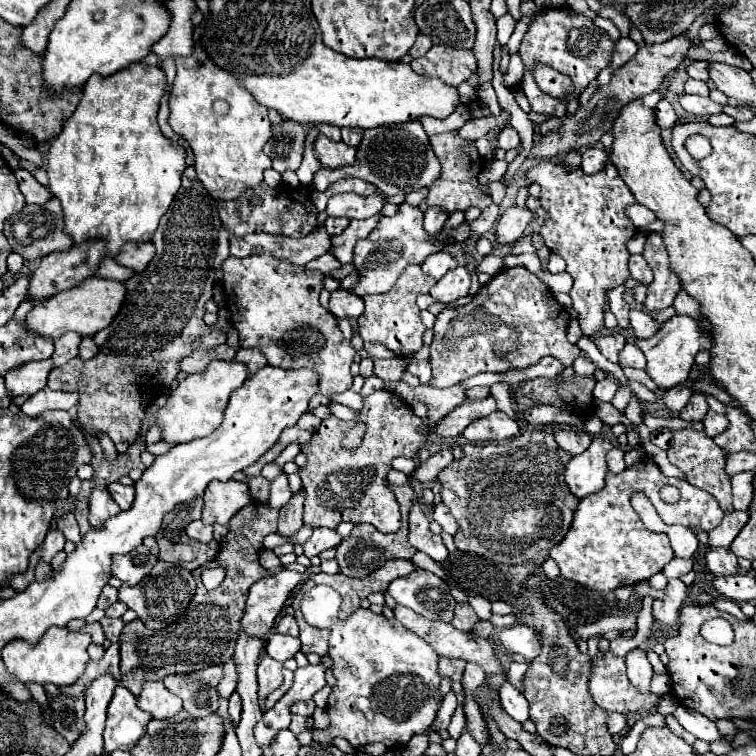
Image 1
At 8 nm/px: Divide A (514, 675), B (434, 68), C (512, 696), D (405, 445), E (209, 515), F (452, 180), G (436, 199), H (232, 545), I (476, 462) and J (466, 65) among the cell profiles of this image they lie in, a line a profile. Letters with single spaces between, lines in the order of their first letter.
A
B J
C
D
E
F G
H
I

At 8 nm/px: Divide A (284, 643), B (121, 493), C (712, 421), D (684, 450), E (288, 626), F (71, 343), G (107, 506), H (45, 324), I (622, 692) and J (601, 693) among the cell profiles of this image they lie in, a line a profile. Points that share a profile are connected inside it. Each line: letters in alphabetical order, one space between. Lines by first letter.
A
B
C
D
E
F
G
H
I J

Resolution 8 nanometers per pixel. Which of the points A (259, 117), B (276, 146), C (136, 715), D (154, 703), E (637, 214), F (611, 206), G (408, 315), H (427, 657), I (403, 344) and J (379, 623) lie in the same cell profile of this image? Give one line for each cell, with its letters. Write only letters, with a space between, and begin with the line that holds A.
A
B
C
D
E
F
G I
H J

